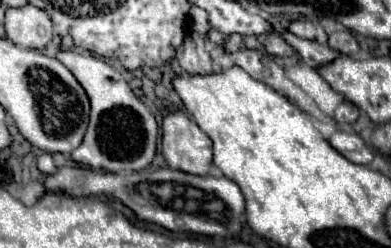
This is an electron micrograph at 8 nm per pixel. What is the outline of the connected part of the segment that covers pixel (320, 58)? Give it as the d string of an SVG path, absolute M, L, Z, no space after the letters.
M289 30L279 32L279 36L281 36L289 46L293 46L295 52L303 58L303 62L305 62L307 66L311 66L311 68L317 68L317 66L321 66L321 64L325 64L325 62L331 62L331 60L337 56L337 52L331 50L329 46L321 46L321 44L317 44L317 42L309 42L309 40L297 38L297 36L291 34Z

